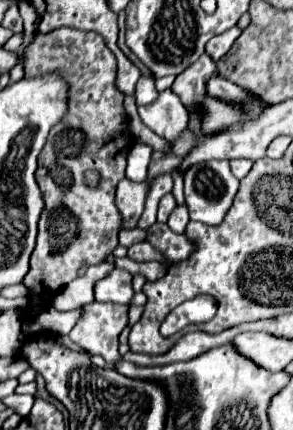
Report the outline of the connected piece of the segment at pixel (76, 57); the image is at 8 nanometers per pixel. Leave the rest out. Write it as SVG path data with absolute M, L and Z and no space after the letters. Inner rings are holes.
M58 28L50 34L38 34L36 40L24 52L24 72L28 78L46 74L46 72L60 72L70 82L70 110L58 122L50 134L44 150L38 156L38 170L36 180L44 194L46 208L40 216L38 224L38 242L30 258L30 270L24 278L24 286L30 292L32 304L24 308L24 318L34 320L44 308L46 302L56 296L70 280L80 276L80 268L96 266L106 260L118 246L118 232L120 232L120 216L114 204L116 184L124 178L128 150L134 144L134 136L130 130L130 118L124 110L124 96L116 90L116 58L108 50L104 38L96 32L82 32L76 28ZM96 170L100 174L100 182L90 188L84 180L84 172Z

